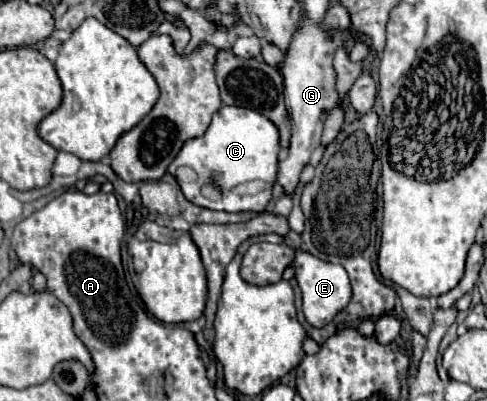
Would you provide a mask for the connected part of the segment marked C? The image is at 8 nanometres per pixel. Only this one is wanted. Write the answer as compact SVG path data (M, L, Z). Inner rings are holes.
M223 105L219 111L213 113L213 121L205 135L189 139L183 143L181 151L169 165L169 173L175 175L177 167L191 167L199 173L209 171L215 183L227 191L237 185L245 185L249 181L257 181L261 189L259 195L235 195L235 205L243 205L237 211L265 211L271 199L271 185L277 177L277 153L279 153L279 131L277 127L263 117L261 113L239 107L239 105ZM259 199L259 201L257 201Z

